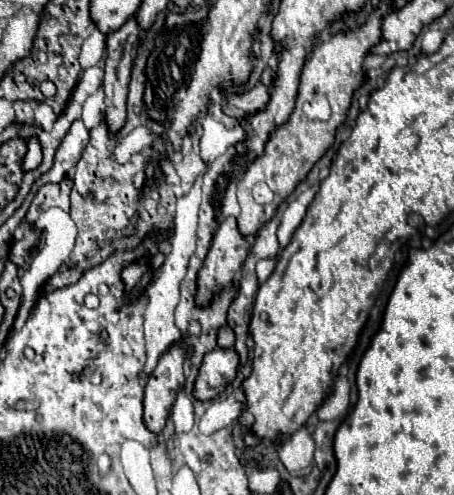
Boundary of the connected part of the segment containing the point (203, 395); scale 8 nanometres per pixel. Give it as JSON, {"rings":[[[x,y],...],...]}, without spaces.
{"rings":[[[216,348],[208,352],[198,370],[192,396],[202,402],[216,398],[234,380],[236,368],[238,368],[238,354],[234,350]]]}

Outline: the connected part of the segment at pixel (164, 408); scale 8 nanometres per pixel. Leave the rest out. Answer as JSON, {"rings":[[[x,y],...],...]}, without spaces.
{"rings":[[[172,344],[160,356],[158,366],[146,382],[144,424],[156,434],[166,426],[172,402],[176,400],[180,384],[184,384],[184,360],[186,350],[178,344]]]}

